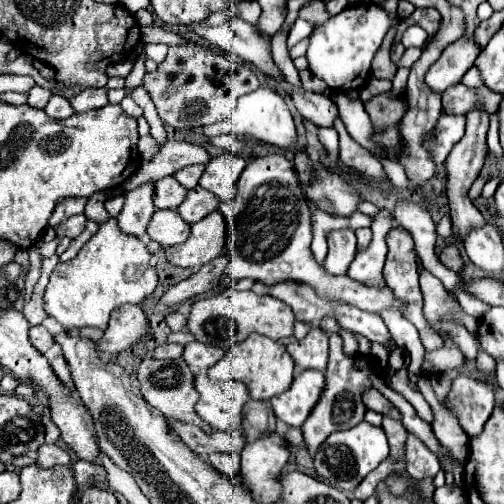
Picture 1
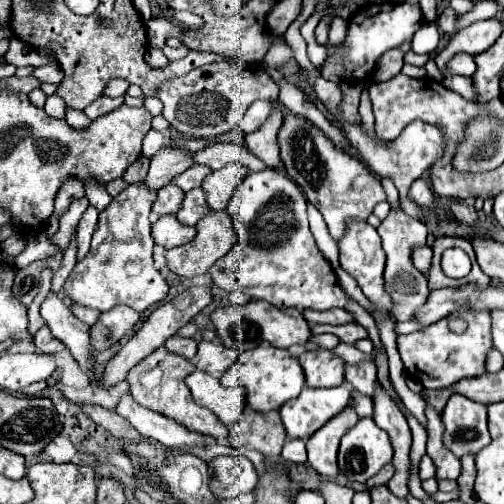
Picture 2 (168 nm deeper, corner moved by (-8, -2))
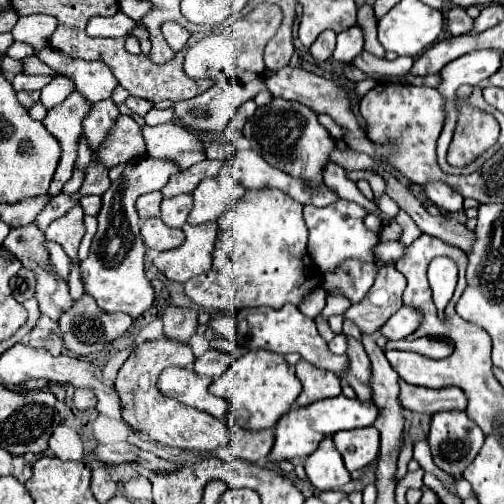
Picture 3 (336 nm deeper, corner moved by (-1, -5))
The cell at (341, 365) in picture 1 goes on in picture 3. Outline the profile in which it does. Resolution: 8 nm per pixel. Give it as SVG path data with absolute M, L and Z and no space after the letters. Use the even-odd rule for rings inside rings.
M325 437L321 445L305 459L305 471L309 481L319 491L339 489L351 481L349 471L345 469L339 451L333 445L331 437Z

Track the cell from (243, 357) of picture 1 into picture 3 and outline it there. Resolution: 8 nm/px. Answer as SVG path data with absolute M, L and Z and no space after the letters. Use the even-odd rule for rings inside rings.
M261 349L249 351L243 357L235 359L229 369L225 369L225 373L211 383L209 391L229 401L229 413L226 417L229 428L236 425L259 431L265 427L273 427L277 419L287 413L287 409L291 409L297 399L297 393L301 393L301 383L289 369L283 355Z

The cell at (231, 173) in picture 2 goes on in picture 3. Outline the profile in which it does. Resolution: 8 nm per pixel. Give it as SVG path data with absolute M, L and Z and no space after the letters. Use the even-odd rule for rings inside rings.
M231 175L203 179L193 191L193 209L187 217L187 223L201 225L207 221L217 221L229 203L233 203L243 193L245 189Z

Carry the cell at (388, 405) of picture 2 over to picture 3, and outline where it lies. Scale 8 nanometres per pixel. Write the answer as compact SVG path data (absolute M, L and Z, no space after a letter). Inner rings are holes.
M349 337L349 351L347 351L351 365L345 373L345 381L353 387L357 393L357 399L367 403L373 401L373 389L371 389L371 361L359 341Z

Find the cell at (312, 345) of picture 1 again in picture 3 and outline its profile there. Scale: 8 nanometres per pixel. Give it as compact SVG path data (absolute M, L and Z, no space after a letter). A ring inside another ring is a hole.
M303 359L295 365L295 375L303 385L303 391L297 397L297 405L309 405L325 397L337 397L341 393L341 379L335 373L317 369Z

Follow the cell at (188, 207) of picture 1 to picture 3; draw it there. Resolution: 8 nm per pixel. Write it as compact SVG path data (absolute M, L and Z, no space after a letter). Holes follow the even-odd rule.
M177 195L161 201L161 219L169 227L183 227L191 211L191 195Z

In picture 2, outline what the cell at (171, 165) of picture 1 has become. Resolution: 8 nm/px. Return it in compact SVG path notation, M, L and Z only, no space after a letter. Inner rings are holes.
M222 142L222 144L212 144L200 152L194 152L194 162L196 164L206 164L212 170L220 170L230 162L242 164L248 172L260 172L268 168L260 158L256 158L246 146L238 146L234 142Z

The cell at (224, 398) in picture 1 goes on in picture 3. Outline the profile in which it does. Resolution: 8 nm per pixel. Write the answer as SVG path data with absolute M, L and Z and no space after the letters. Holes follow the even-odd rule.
M169 367L159 377L159 389L167 397L175 397L189 407L205 411L219 421L225 421L229 405L223 397L209 393L211 381L213 379L201 377L185 367Z

